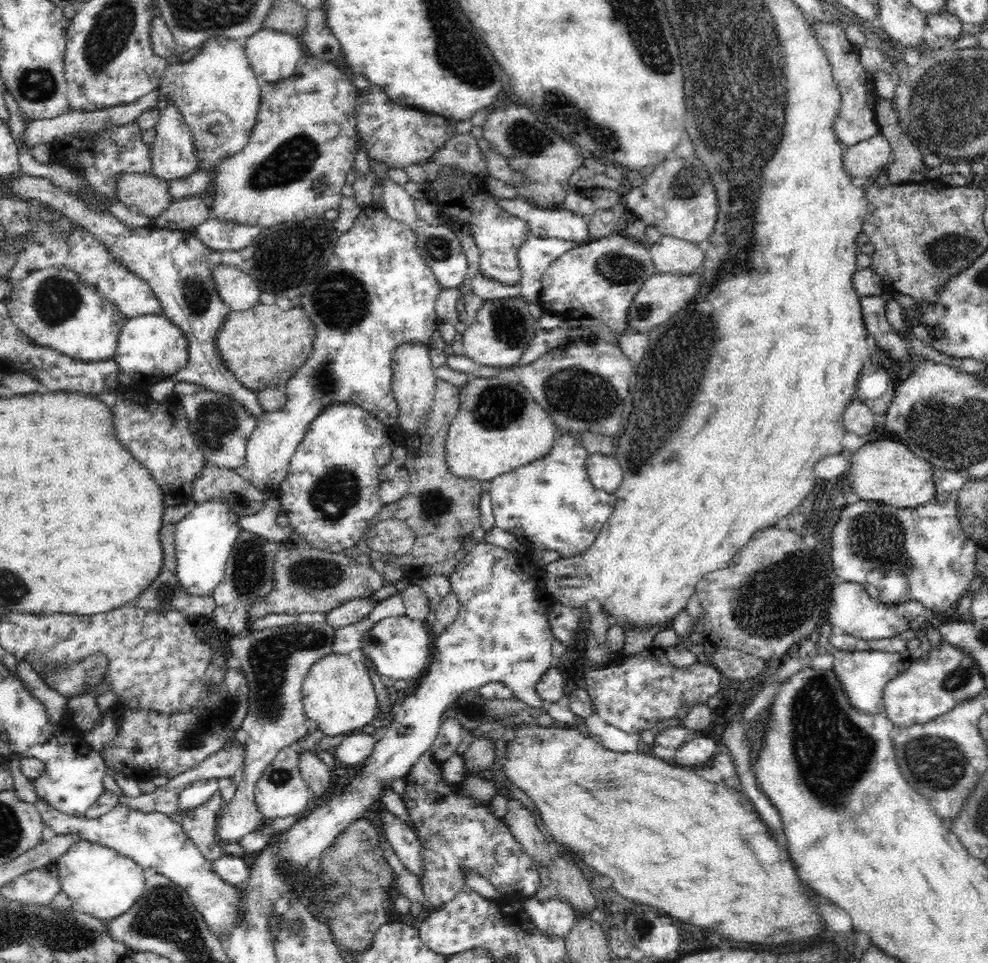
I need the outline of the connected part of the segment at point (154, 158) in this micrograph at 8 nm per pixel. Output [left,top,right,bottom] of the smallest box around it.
[150,100,198,181]

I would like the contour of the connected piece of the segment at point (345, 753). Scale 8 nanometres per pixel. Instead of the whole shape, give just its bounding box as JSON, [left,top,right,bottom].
[332,729,376,768]

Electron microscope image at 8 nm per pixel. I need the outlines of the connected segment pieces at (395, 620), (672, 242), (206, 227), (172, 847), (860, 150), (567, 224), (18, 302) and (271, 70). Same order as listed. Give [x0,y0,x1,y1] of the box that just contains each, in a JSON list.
[[359,615,432,682],[648,235,710,274],[194,216,261,251],[35,797,242,944],[843,132,892,179],[498,197,591,245],[7,267,126,361],[243,27,306,82]]

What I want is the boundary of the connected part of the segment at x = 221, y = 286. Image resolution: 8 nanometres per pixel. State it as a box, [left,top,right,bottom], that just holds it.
[214,264,261,312]

